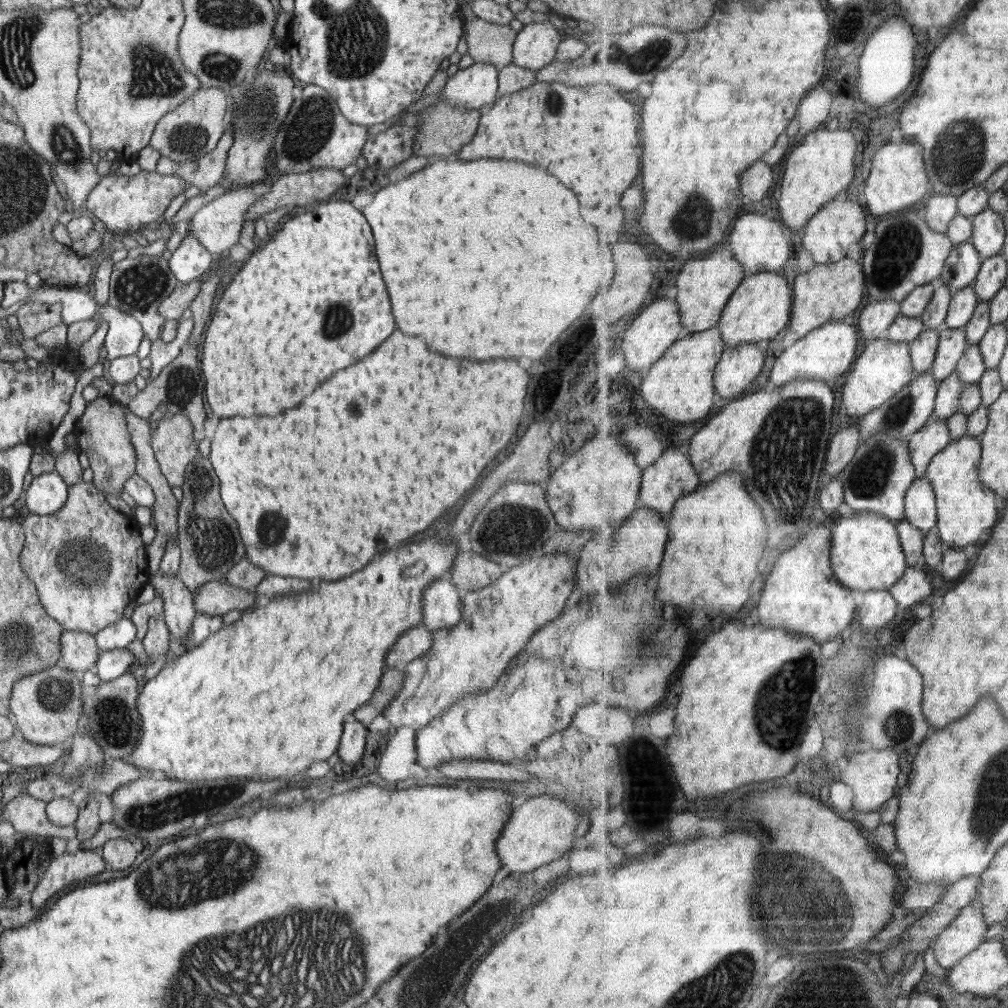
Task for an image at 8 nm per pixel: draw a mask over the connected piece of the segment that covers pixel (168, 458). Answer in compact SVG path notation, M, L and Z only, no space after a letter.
M166 412L166 416L157 421L155 429L152 430L151 447L154 450L155 459L159 463L162 474L167 478L171 487L183 485L184 470L196 458L197 444L193 436L195 436L194 425L185 414Z

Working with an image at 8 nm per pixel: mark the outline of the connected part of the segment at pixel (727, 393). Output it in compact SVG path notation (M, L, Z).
M744 343L727 348L715 378L722 396L737 399L745 396L766 366L764 348L766 346L763 343Z

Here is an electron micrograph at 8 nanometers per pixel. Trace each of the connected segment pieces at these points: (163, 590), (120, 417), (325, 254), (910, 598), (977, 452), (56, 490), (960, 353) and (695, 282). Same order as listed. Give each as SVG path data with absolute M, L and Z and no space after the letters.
M159 570L150 577L150 581L156 593L162 598L162 615L171 636L174 636L172 640L176 642L176 646L181 646L185 636L190 632L196 614L193 596L188 592L178 572L176 575L166 576Z
M106 396L87 402L82 417L74 424L73 433L81 452L88 457L89 467L94 474L94 486L100 492L110 494L124 491L124 484L130 480L130 476L136 476L136 453L120 403L112 402Z
M324 201L306 209L306 213L283 220L279 231L252 252L252 256L228 284L214 310L214 316L209 320L203 334L199 362L202 364L200 370L206 380L206 402L210 402L212 412L220 418L230 418L230 416L238 416L238 414L240 416L276 414L286 408L298 406L298 402L302 398L310 396L322 382L326 382L338 370L352 366L354 356L356 356L356 362L362 360L364 356L372 354L394 332L396 324L394 324L394 316L390 312L388 292L386 294L384 292L386 292L386 286L384 286L384 280L382 280L382 274L378 268L378 260L376 260L374 236L372 236L367 218L360 209L356 209L348 201Z
M910 567L907 574L891 589L903 608L912 608L918 603L930 602L928 596L934 594L934 584L928 578L925 568Z
M966 435L940 452L932 461L927 477L934 483L938 495L940 523L938 532L942 539L950 544L951 549L965 549L970 544L976 544L984 538L984 534L992 534L992 530L1000 523L1002 508L1000 508L1000 494L990 488L981 479L981 464L983 463L983 444L978 436Z
M56 470L34 477L24 492L22 503L29 513L51 515L57 513L67 501L69 484Z
M965 327L942 329L938 358L932 370L933 376L941 382L950 378L959 370L960 361L966 356L971 345Z
M733 250L716 251L709 258L692 257L679 272L678 299L683 309L686 327L692 332L704 332L721 324L726 307L748 277L746 265L736 258Z

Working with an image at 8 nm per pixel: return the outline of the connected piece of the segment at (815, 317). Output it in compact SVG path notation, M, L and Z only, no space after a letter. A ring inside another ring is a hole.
M849 257L830 264L817 263L811 271L800 273L796 278L795 312L790 329L802 339L831 320L851 319L854 312L864 304L867 290L864 264Z

